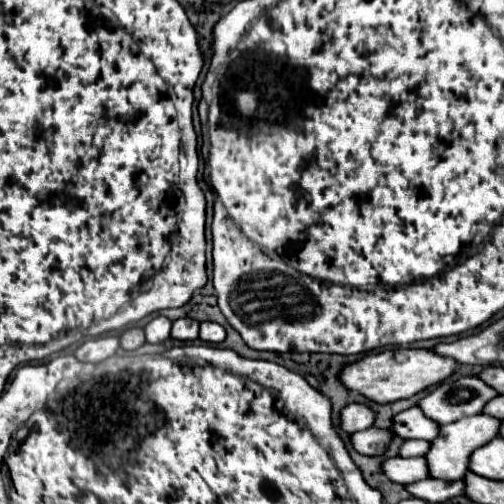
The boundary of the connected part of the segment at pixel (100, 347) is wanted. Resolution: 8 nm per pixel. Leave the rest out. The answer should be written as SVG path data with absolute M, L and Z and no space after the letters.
M97 336L97 338L89 338L85 340L77 350L75 356L81 362L101 362L113 354L117 354L119 350L119 336Z

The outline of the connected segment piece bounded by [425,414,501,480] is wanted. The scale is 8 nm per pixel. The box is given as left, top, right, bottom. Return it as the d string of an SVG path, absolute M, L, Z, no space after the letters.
M477 414L477 416L465 416L457 422L445 424L443 432L439 434L439 440L435 440L431 444L431 452L427 452L427 462L431 466L431 476L433 478L441 478L441 480L459 480L469 472L469 458L471 452L475 452L477 448L485 446L487 442L491 442L493 438L499 436L499 428L501 428L501 420L493 418L489 414Z

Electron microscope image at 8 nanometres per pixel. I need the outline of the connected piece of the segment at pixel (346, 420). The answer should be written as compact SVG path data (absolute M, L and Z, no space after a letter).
M349 404L341 412L341 428L349 434L371 428L375 422L375 412L367 404Z

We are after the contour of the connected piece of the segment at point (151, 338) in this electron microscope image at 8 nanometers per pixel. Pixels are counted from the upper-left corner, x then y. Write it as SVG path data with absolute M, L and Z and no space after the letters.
M157 316L145 326L145 336L147 336L147 342L151 344L167 340L169 332L171 332L171 320L167 316Z

